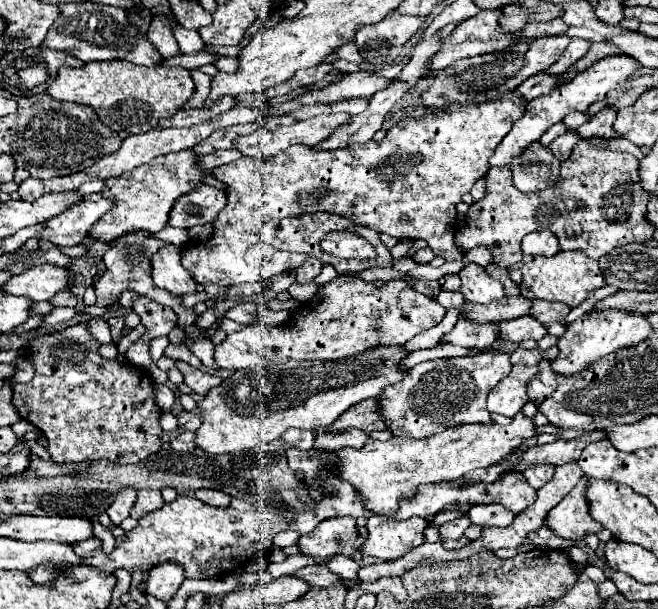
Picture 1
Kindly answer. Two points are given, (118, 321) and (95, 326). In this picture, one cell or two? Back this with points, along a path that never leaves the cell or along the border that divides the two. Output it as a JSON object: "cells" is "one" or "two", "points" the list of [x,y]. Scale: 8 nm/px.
{"cells":"two","points":[[108,321],[112,334],[112,342]]}

